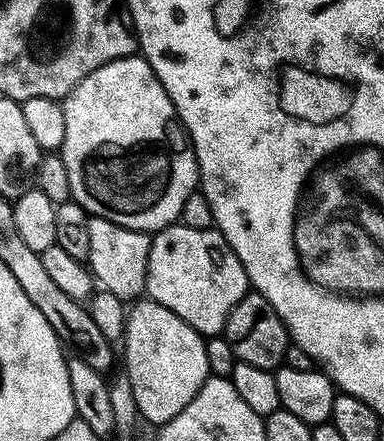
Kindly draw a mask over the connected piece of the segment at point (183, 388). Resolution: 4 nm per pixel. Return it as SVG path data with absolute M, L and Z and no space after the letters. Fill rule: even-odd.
M142 297L137 300L126 312L126 367L124 374L131 382L132 395L135 398L137 414L147 419L153 425L161 425L172 421L188 401L196 397L196 393L204 385L204 381L210 378L210 366L208 365L208 353L206 352L206 339L198 334L196 329L189 327L172 309L164 309L155 299Z

